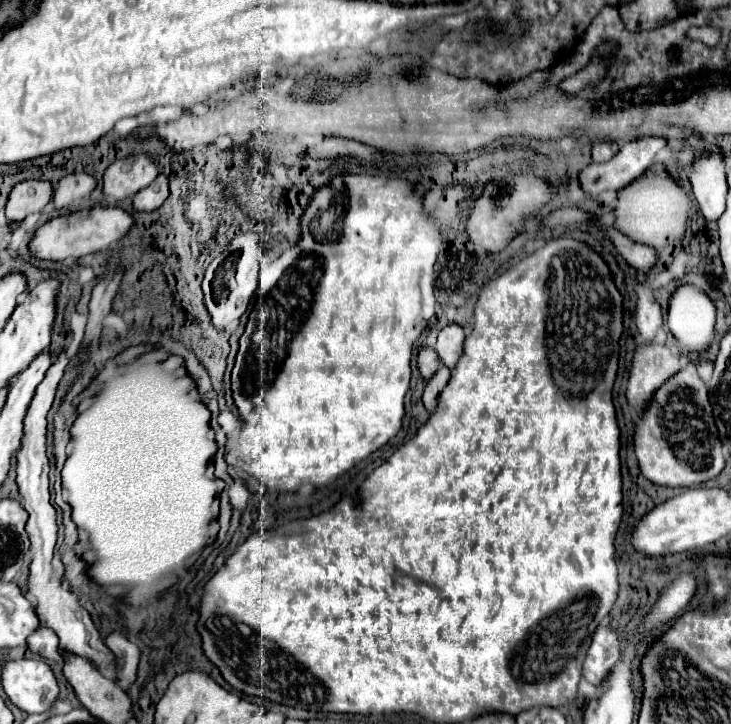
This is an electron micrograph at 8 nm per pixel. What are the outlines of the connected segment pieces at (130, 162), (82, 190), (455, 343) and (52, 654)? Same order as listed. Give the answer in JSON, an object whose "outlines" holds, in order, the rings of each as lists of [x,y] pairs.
{"outlines":[[[[146,153],[116,161],[104,173],[104,195],[116,201],[134,197],[140,189],[150,185],[158,173],[160,169]]],[[[72,173],[72,175],[66,175],[56,185],[52,203],[54,203],[56,209],[68,207],[76,199],[88,197],[94,191],[94,187],[96,187],[96,179],[92,175],[88,175],[88,173]]],[[[446,325],[440,333],[438,333],[438,341],[436,341],[436,353],[440,357],[440,361],[448,367],[454,369],[454,365],[458,363],[460,355],[462,355],[462,343],[464,343],[464,331],[460,325]]],[[[46,627],[36,629],[36,633],[32,633],[32,637],[28,637],[28,647],[32,653],[38,653],[44,659],[52,659],[52,661],[64,659],[64,653],[58,647],[56,633]]]]}

